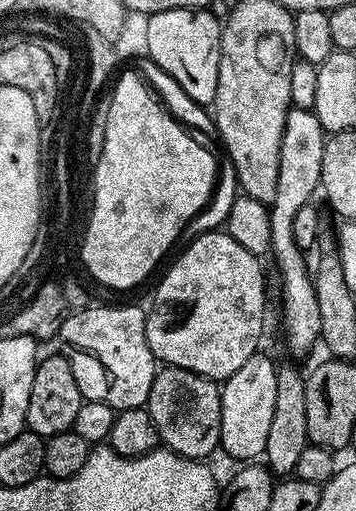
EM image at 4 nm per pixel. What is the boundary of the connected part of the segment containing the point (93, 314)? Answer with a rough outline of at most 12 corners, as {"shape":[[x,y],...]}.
{"shape":[[87,306],[58,330],[83,400],[145,407],[147,312]]}

